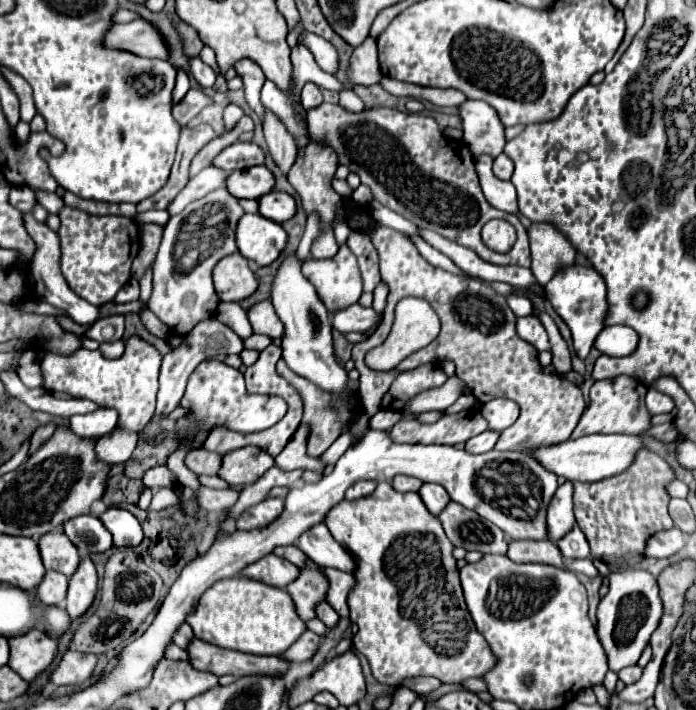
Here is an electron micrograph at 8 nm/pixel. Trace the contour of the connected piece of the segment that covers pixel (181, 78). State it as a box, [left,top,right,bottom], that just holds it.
[174,70,190,102]

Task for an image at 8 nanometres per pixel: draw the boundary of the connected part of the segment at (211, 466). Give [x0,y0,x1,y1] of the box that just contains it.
[186,448,222,476]

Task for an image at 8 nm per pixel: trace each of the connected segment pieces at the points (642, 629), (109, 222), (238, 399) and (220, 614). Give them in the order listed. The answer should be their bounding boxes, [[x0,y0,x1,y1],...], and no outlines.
[[598,568,662,672],[60,206,140,306],[180,360,286,432],[186,576,306,656]]

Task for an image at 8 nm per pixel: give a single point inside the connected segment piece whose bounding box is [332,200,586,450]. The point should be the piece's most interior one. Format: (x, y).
(478, 334)

